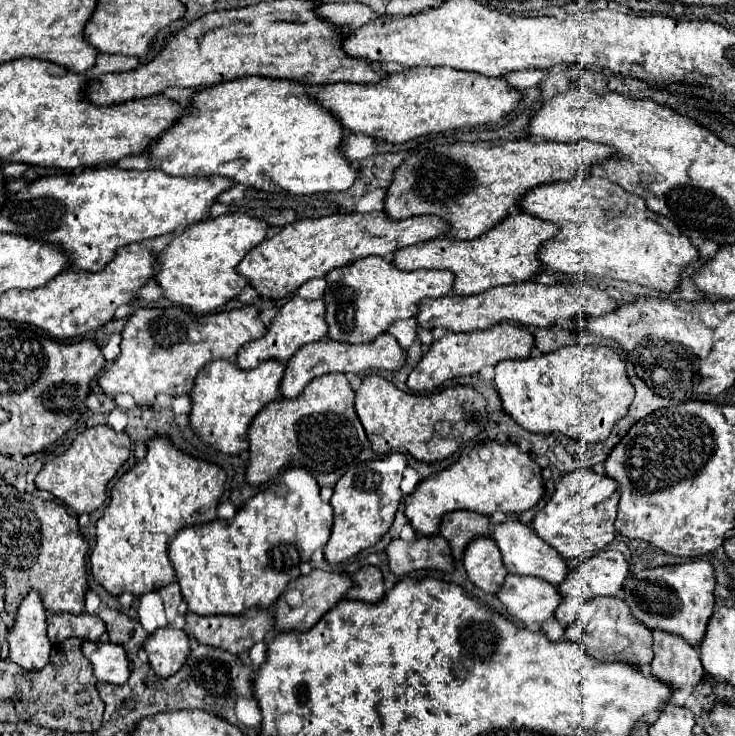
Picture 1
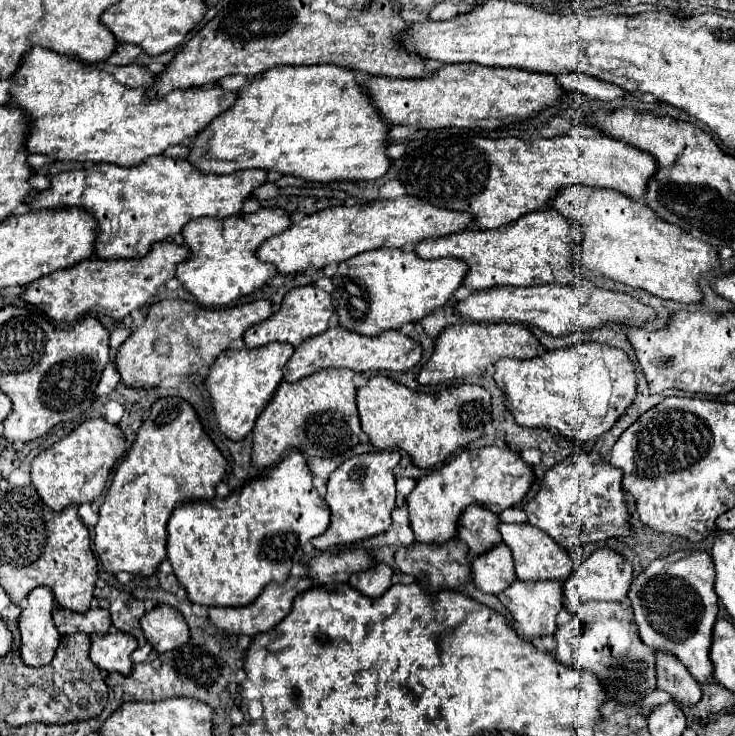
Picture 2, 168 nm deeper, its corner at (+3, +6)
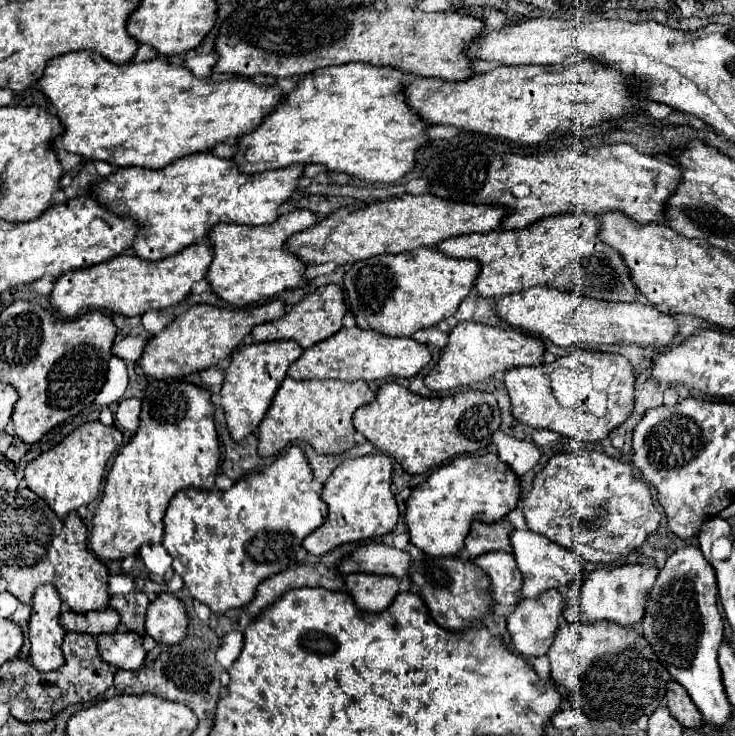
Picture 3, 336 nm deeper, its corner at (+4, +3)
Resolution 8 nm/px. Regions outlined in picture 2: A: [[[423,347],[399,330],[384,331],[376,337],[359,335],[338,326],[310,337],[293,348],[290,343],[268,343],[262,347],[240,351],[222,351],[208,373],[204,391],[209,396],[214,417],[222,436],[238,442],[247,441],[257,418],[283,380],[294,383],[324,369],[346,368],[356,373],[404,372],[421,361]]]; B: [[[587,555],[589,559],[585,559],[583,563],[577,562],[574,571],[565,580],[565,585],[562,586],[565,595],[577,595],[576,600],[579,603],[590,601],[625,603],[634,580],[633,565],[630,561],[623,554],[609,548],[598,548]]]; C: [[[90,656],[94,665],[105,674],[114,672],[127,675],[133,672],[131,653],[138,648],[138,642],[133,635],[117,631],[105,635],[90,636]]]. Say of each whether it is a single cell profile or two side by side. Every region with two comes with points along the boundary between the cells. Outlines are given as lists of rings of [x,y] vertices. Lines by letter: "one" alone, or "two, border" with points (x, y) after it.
A: two, border (295, 348), (282, 369), (284, 379)
B: one
C: one

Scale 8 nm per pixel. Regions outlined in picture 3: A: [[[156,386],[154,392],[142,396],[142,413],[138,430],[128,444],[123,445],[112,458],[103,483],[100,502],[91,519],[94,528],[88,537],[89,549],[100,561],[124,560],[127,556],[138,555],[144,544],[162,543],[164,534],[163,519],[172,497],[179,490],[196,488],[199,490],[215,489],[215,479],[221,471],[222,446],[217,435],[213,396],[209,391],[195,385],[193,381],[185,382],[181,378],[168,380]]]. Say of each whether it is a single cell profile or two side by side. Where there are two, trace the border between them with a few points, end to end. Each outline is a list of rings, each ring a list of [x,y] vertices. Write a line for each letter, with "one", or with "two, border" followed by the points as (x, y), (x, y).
A: one

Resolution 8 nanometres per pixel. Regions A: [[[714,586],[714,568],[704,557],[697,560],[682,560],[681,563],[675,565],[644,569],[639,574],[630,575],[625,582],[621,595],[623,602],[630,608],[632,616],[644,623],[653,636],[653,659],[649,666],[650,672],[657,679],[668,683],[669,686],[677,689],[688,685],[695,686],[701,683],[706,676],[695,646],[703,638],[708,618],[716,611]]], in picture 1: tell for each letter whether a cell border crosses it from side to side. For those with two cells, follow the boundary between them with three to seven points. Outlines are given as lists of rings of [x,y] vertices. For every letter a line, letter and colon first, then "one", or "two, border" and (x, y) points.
A: two, border (651, 630), (659, 629), (679, 634), (694, 646)

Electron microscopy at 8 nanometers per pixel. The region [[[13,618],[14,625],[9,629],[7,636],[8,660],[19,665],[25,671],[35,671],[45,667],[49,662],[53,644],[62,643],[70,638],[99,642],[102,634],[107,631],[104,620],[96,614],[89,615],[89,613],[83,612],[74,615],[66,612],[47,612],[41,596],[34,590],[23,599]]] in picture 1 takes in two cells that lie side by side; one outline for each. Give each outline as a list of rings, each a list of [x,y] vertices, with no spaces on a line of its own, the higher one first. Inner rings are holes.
[[[32,590],[18,606],[13,616],[14,625],[9,629],[7,636],[8,660],[25,669],[35,671],[42,669],[49,662],[53,643],[47,637],[47,610],[38,592]]]
[[[47,612],[47,637],[53,644],[62,643],[70,638],[99,642],[102,634],[107,631],[106,624],[100,616],[83,612],[73,613]]]

